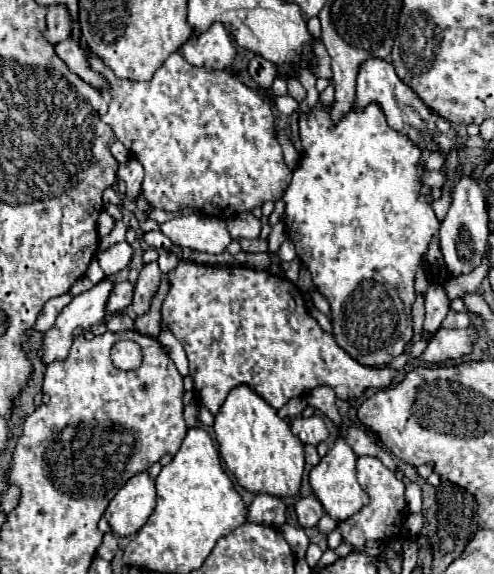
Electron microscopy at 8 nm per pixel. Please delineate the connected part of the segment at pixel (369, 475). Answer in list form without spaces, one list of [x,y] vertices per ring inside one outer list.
[[[358,457],[356,459],[356,473],[358,473],[358,483],[368,493],[370,501],[356,515],[338,523],[338,531],[342,533],[342,541],[360,553],[368,541],[388,543],[392,539],[406,539],[408,537],[406,527],[404,527],[406,515],[408,515],[408,507],[406,507],[406,499],[404,499],[406,485],[400,479],[396,479],[394,471],[384,467],[378,457]]]

